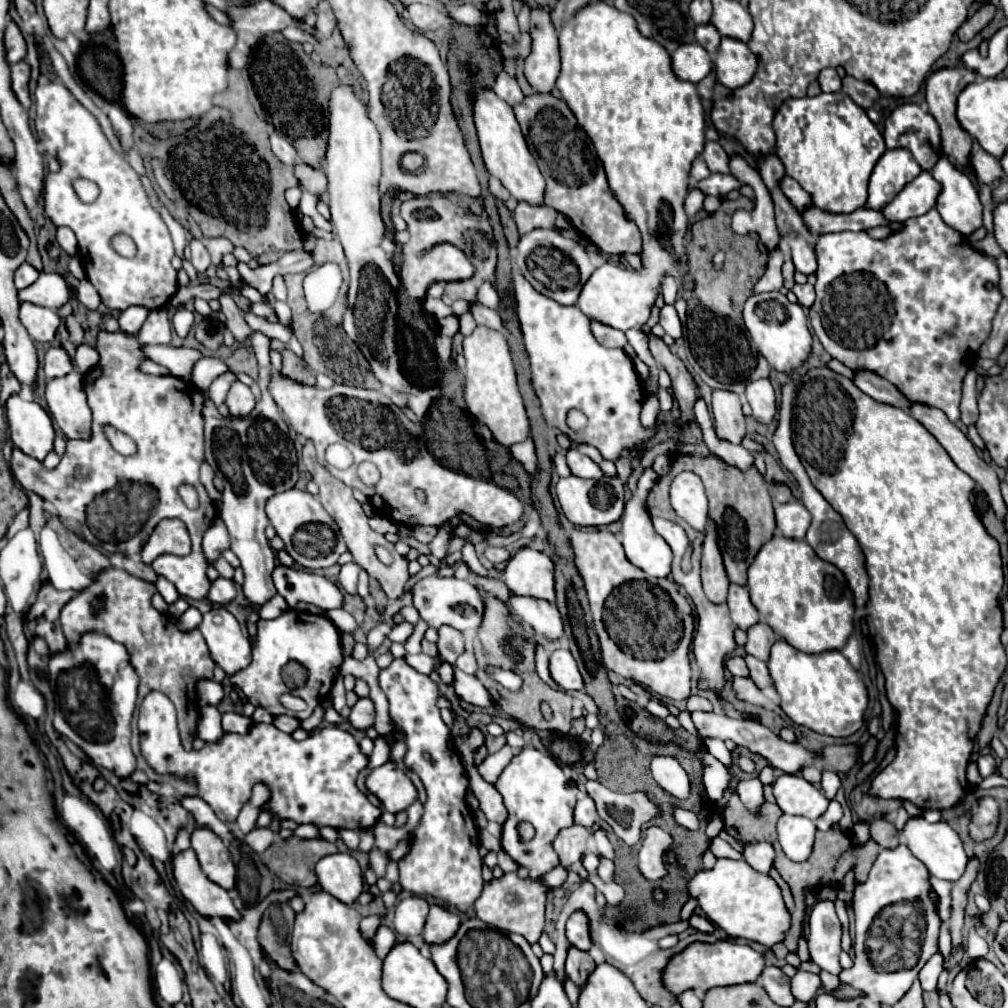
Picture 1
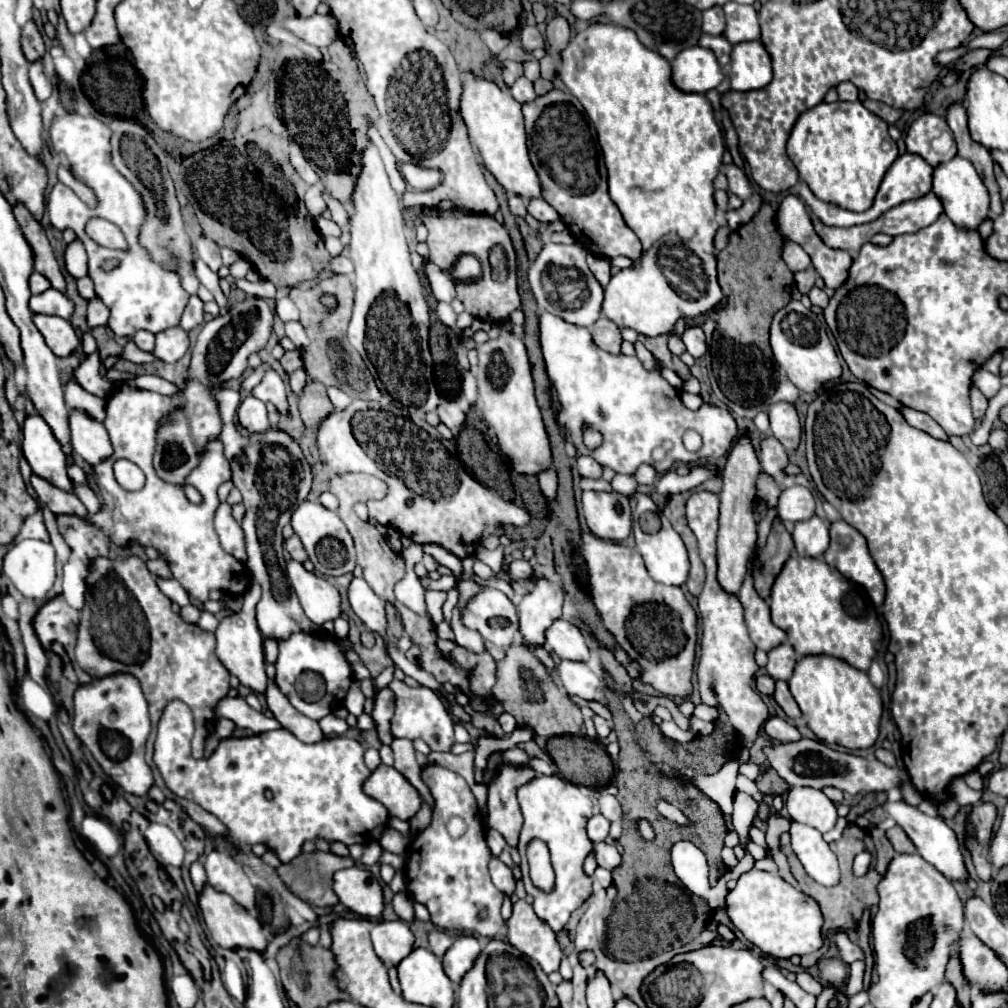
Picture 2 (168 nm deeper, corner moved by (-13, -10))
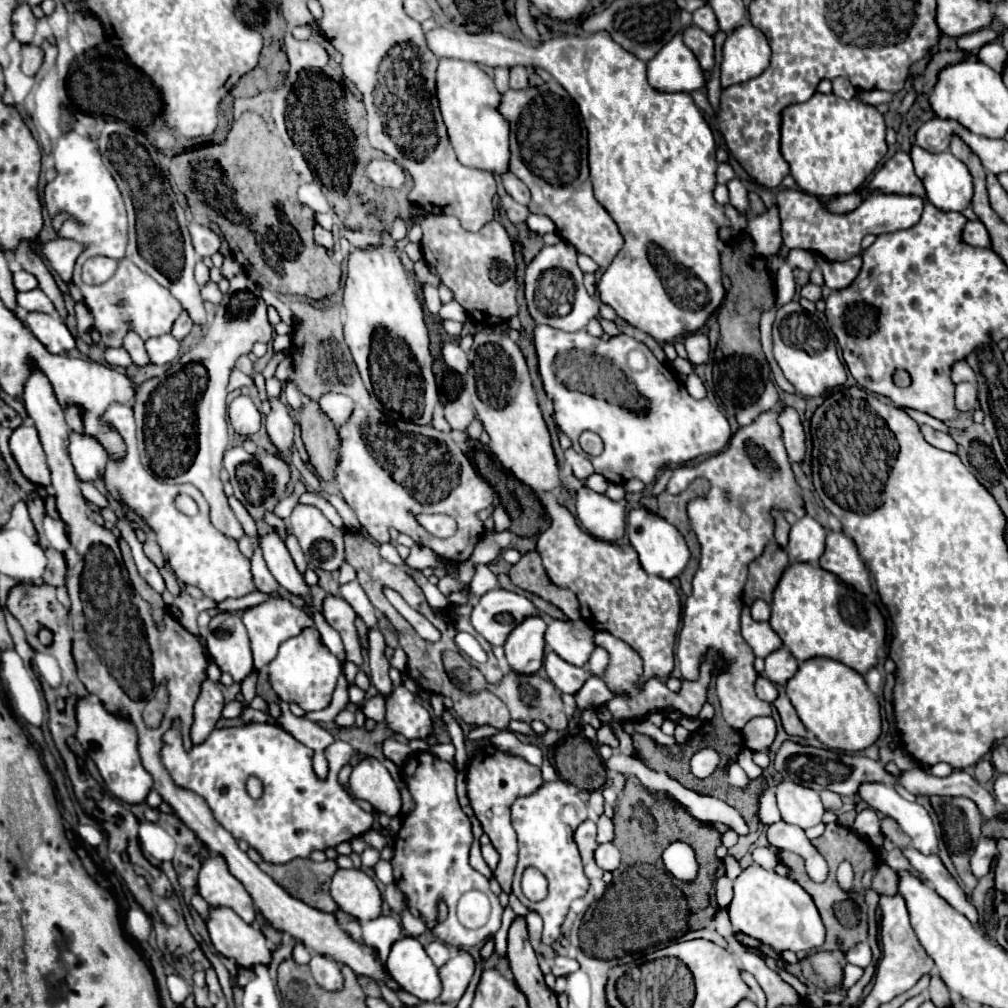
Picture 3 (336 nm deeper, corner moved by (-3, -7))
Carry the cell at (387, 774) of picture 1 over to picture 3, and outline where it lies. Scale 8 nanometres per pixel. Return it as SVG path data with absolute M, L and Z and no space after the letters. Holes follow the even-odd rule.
M366 757L354 765L350 775L350 789L358 799L372 803L388 817L396 817L400 813L400 789L388 769L374 757Z

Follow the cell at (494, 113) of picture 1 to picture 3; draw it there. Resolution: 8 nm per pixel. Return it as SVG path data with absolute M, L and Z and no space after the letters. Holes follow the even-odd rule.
M440 59L436 83L440 111L460 163L480 171L488 171L492 175L504 175L510 169L510 123L498 111L502 95L494 87L494 81L476 63L460 59Z

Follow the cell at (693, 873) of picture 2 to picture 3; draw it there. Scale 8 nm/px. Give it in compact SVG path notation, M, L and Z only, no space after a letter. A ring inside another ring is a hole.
M682 841L670 843L662 853L666 869L680 881L692 883L694 880L694 869L698 869L694 849Z

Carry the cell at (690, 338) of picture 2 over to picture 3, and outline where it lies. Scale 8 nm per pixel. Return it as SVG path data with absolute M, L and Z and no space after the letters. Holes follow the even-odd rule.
M700 331L696 333L690 333L686 339L684 339L684 347L688 351L688 359L698 365L698 363L706 363L708 355L710 355L710 343L708 343L708 337Z

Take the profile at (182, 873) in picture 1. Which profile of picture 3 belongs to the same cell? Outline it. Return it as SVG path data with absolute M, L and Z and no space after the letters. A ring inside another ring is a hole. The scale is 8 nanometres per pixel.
M210 907L206 927L218 953L234 959L242 967L270 963L270 947L260 929L238 919L228 907Z

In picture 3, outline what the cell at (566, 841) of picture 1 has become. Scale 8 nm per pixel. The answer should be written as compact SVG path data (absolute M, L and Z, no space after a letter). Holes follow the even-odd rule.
M612 843L598 845L598 849L594 853L594 859L596 859L596 865L604 871L614 871L620 865L620 853Z

